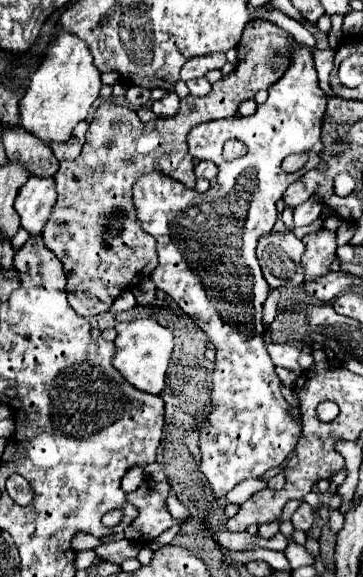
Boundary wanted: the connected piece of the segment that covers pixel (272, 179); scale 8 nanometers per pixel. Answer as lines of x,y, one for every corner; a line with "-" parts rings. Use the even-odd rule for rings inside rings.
292,40
290,66
284,76
274,82
268,92
268,100
258,106
252,116
232,116
226,120
202,122
190,130
188,146
190,154
200,160
212,160
218,166
216,184
204,194
186,188
184,184
164,176
164,174
146,174
142,176
132,190
134,206
138,210
138,224
148,234
158,240
158,258
160,264
152,272
152,282
156,288
170,294
176,304
194,318
194,322
208,334
210,342
216,348
216,362
212,374
212,410
208,414
208,428
200,432
200,452
202,452
202,472
208,478
216,498
226,496
236,484
246,478
258,478
266,470
282,466
284,460
292,454
302,426
292,422
288,416
288,402
280,392
280,378
274,370
274,364
266,352
264,344
264,326
262,326
262,304
270,290
268,282
262,276
260,264
256,260
256,242
262,234
270,232
278,214
276,202
282,198
284,190
304,176
308,170
320,164
318,154
322,152
322,120
328,96
318,86
318,74
314,66
314,50
-
226,140
242,140
248,146
248,154
238,160
224,162
222,146
-
288,154
306,154
308,162
298,172
284,172
280,168
282,160

